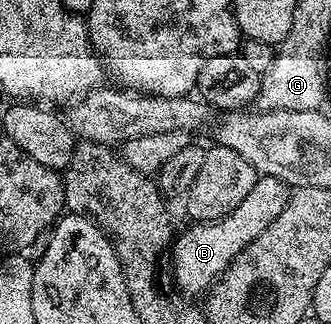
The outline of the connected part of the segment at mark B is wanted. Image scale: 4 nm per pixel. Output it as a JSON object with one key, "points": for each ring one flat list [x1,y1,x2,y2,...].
{"points":[[262,175,255,181,251,193,231,209,222,219,215,219,211,223,193,225,190,231,185,231,176,236,171,243,171,256,173,255,173,279,177,282,177,287,182,296,189,295,204,296,209,288,221,278,222,273,229,268,231,261,259,233,283,213,291,194,289,184,279,181,270,175]]}

